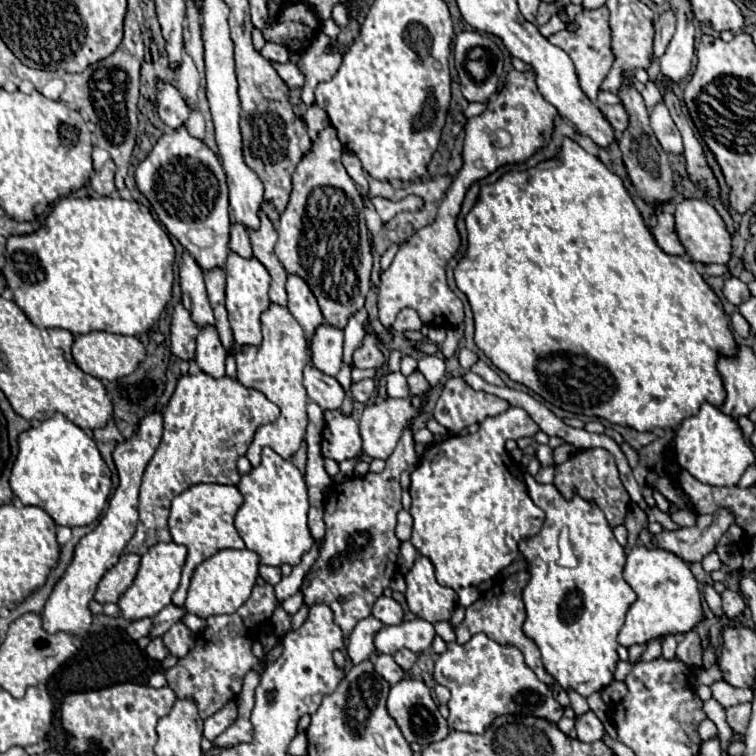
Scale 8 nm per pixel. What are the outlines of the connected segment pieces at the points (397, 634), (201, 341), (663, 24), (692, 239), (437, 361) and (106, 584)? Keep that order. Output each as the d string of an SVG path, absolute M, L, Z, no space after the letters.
M414 618L398 626L382 626L374 638L374 644L378 654L394 654L402 648L424 652L432 646L432 624L422 618Z
M202 326L200 334L196 336L196 362L202 372L210 376L224 376L224 362L226 362L226 348L220 342L216 326Z
M666 8L660 16L658 16L658 22L656 22L656 28L658 28L658 36L654 40L654 56L662 56L662 52L666 50L666 44L670 42L672 34L674 34L674 28L676 28L676 12L674 8Z
M686 198L676 206L676 232L680 236L680 242L684 244L688 256L694 262L700 264L726 264L730 260L732 250L732 238L726 232L726 226L722 224L722 218L714 210L714 206L700 198Z
M422 356L418 360L418 370L424 374L430 388L434 388L440 382L440 378L444 376L444 358L440 358L440 356Z
M122 554L118 564L112 566L100 580L94 600L100 604L116 602L120 594L134 582L134 576L138 572L138 554Z

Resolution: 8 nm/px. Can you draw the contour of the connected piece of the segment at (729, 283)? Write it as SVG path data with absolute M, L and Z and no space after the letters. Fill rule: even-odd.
M728 278L726 282L724 282L724 296L726 296L726 300L730 302L730 304L742 304L742 302L746 302L748 298L750 298L750 290L748 290L748 286L742 282L742 280L738 280L738 278Z

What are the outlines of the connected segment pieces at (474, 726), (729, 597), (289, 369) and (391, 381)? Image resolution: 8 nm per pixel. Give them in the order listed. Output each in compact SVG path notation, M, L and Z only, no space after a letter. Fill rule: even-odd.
M474 634L466 644L450 642L446 652L436 660L434 680L452 692L448 700L448 726L452 730L482 734L494 716L500 714L530 712L554 722L562 718L562 706L554 700L552 690L526 666L522 652L512 644L502 646L490 640L486 634Z
M732 590L722 592L722 610L724 610L726 618L730 618L730 620L738 618L744 608L746 608L746 602L738 592L732 592Z
M270 304L268 310L262 312L262 344L260 346L242 346L236 354L238 364L238 380L248 386L256 388L266 394L268 400L272 400L280 408L280 418L276 422L264 424L256 430L250 448L246 452L246 458L250 464L258 464L260 452L264 446L270 446L274 452L278 452L282 458L290 460L290 456L298 450L298 444L302 444L306 434L306 388L302 386L302 370L310 362L308 356L308 342L302 326L296 322L296 318L290 314L286 306Z
M394 372L388 376L388 396L390 398L406 398L408 396L408 382L402 372Z

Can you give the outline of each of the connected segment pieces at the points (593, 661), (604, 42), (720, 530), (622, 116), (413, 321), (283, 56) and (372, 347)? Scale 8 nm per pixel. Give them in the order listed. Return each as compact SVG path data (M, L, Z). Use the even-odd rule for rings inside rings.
M530 474L524 478L530 498L546 514L542 530L536 536L518 542L518 550L526 558L530 572L530 580L522 592L526 604L524 634L536 642L542 652L544 668L556 682L564 690L572 688L588 698L614 680L618 662L616 636L630 604L636 600L634 590L622 578L626 552L616 542L612 528L596 502L584 500L576 492L566 500L554 484L538 484ZM564 526L570 530L570 542L578 556L576 568L562 568L556 564L558 534Z
M600 6L596 10L584 10L576 16L576 24L578 24L578 32L562 30L549 37L548 40L555 46L562 48L572 58L572 62L576 64L576 70L578 70L582 90L588 94L590 100L596 100L600 84L606 78L606 74L610 72L610 64L614 62L614 56L610 52L608 8Z
M716 512L710 518L700 516L698 524L692 528L678 528L674 532L662 530L652 536L652 542L658 548L674 552L684 562L702 562L702 558L718 546L728 526L730 516L726 516L726 512Z
M614 104L614 106L602 106L604 116L608 118L608 122L612 124L612 128L616 132L624 132L628 126L628 112L622 104Z
M404 308L394 322L394 330L398 330L398 332L420 330L420 328L422 328L422 320L418 320L418 314L412 308Z
M266 42L266 46L260 50L260 54L262 54L264 58L268 58L268 60L274 60L274 62L286 62L290 50L288 50L284 44Z
M366 320L364 322L366 336L362 338L362 346L356 348L356 352L354 352L354 366L356 368L380 368L384 364L384 354L376 346L374 336L368 332L368 324L370 322Z

